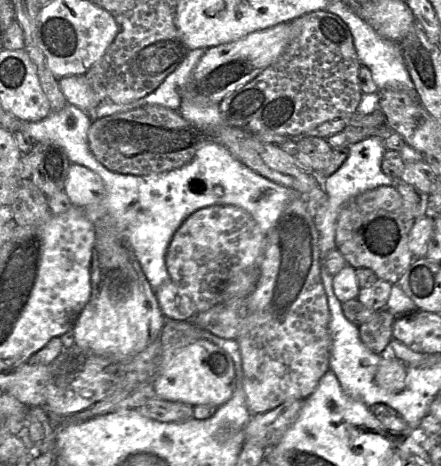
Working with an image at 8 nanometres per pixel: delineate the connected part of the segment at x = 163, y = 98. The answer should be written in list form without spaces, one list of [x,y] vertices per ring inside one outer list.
[[[203,48],[189,50],[178,67],[165,78],[162,84],[155,91],[149,95],[129,103],[102,103],[95,111],[95,118],[92,119],[98,119],[120,112],[127,112],[144,106],[160,105],[173,111],[177,111],[184,119],[201,129],[214,131],[214,137],[218,142],[238,141],[240,138],[253,135],[244,129],[226,125],[221,116],[220,104],[212,102],[207,97],[198,94],[194,89],[188,89],[192,72],[205,53],[205,50],[206,49]]]

